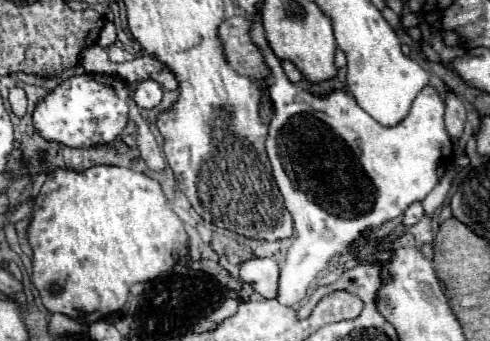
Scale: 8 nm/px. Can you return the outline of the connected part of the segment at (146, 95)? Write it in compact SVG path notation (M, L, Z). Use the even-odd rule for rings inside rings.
M154 80L140 82L134 90L134 102L138 104L138 108L152 110L162 102L162 98L164 98L164 88Z

